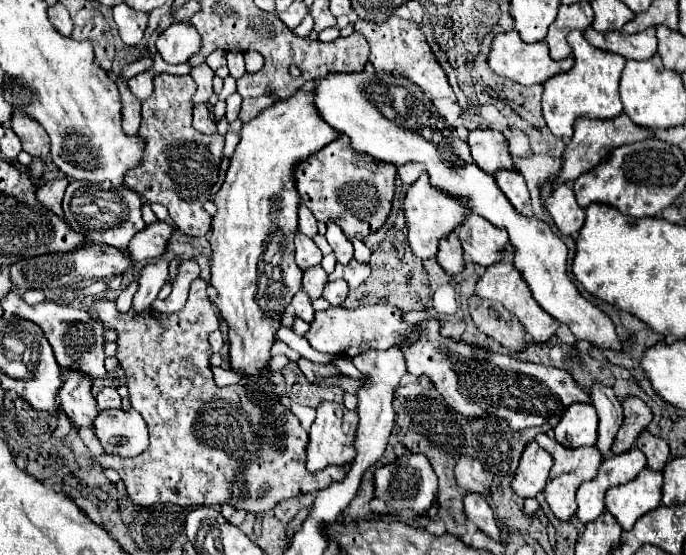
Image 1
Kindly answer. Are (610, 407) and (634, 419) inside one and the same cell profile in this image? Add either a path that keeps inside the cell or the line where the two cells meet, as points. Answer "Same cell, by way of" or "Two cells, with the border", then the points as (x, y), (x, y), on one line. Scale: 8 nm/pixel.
Two cells, with the border (612, 454), (613, 443), (615, 442), (618, 430), (621, 428), (624, 419), (621, 402)

